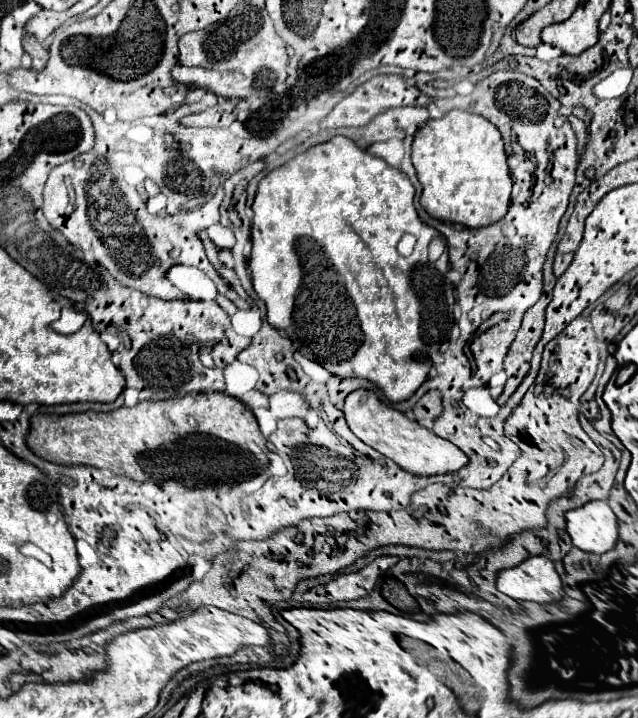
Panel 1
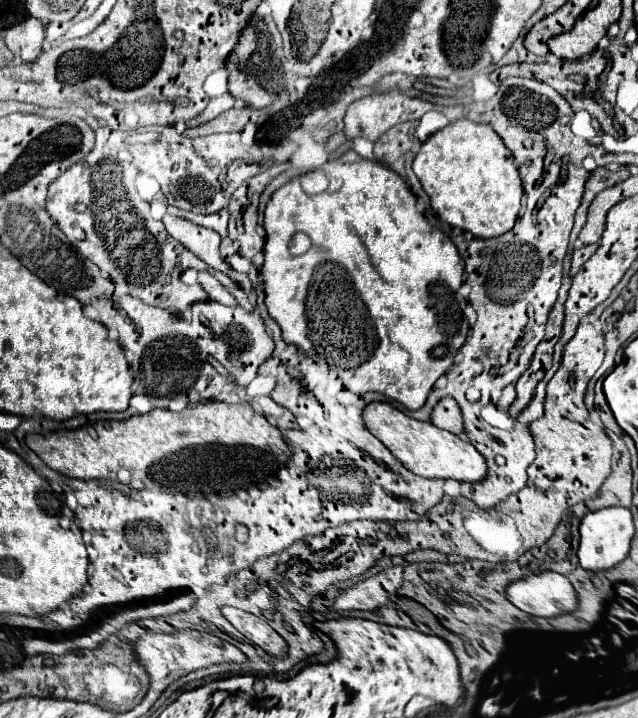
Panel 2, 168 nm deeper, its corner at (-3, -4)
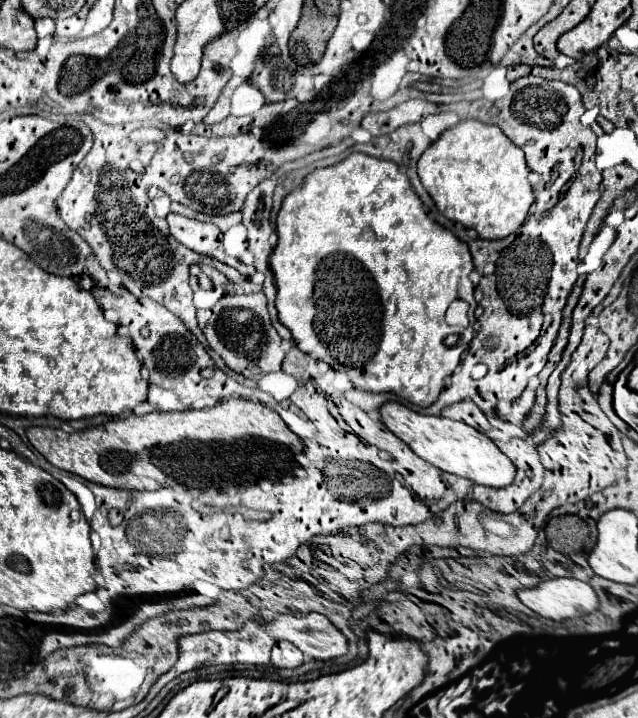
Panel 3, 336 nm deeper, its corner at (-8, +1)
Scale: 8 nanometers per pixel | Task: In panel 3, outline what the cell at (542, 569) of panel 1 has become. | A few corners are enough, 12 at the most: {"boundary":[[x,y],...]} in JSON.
{"boundary":[[570,577],[520,589],[518,599],[554,621],[598,609],[594,589]]}

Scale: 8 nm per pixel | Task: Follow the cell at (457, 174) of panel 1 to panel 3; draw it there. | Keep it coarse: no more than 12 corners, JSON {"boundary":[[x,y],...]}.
{"boundary":[[464,119],[418,159],[452,221],[504,239],[534,201],[524,153]]}

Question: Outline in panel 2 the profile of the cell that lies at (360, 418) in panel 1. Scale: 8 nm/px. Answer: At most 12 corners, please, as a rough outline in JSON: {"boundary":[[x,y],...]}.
{"boundary":[[389,402],[365,426],[417,476],[479,482],[487,462],[453,432]]}

